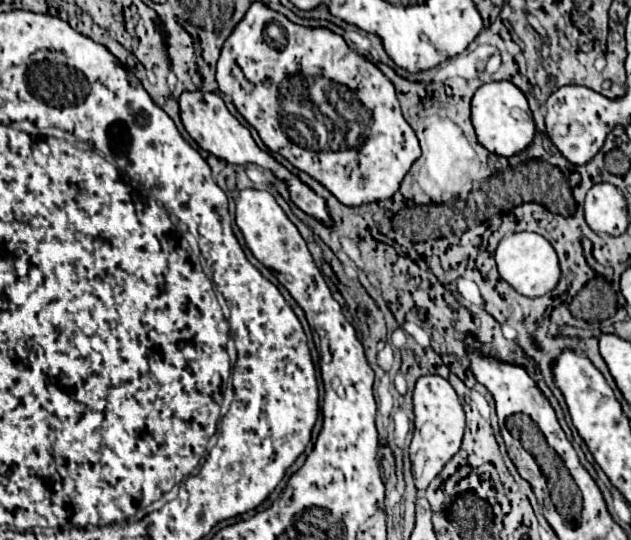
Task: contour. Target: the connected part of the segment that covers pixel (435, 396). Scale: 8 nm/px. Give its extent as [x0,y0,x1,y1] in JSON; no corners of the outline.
[409,375,465,489]

